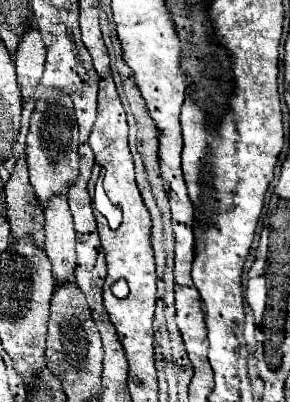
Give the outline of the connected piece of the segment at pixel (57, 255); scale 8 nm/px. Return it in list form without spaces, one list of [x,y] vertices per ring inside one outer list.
[[[64,195],[52,197],[44,205],[44,229],[46,229],[46,243],[44,249],[52,261],[56,281],[68,281],[74,277],[76,267],[76,235],[74,235],[74,221],[68,209],[68,201]]]

